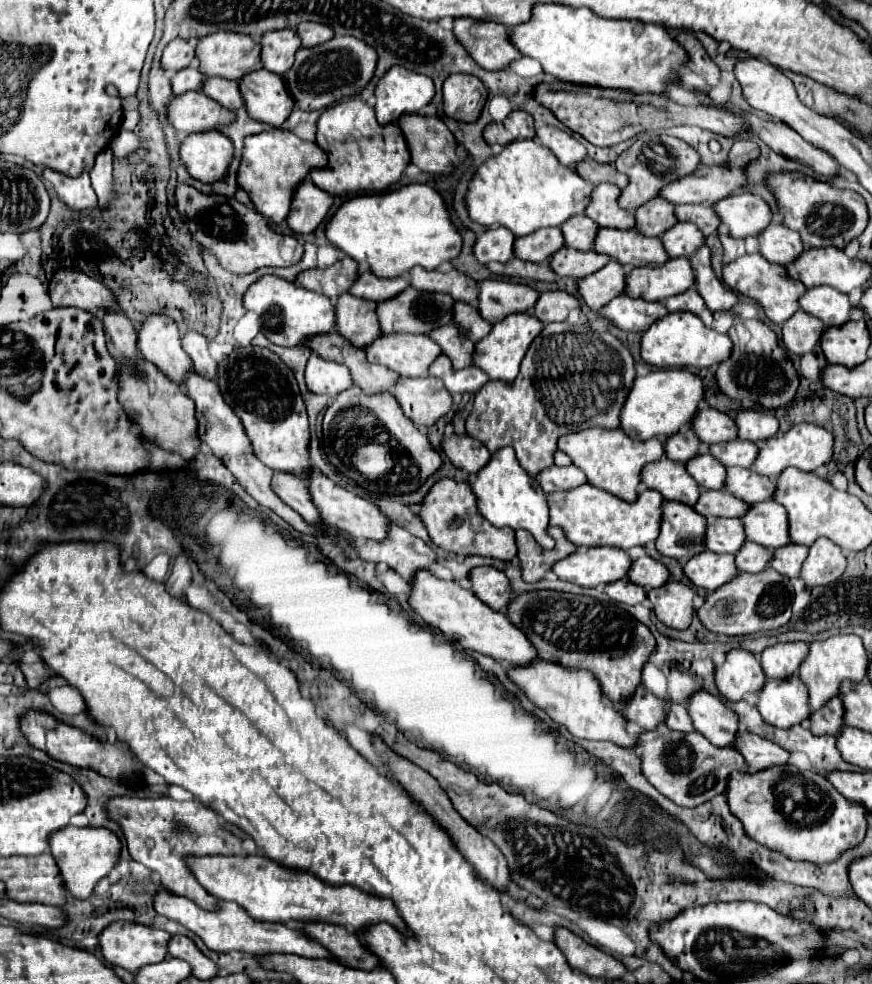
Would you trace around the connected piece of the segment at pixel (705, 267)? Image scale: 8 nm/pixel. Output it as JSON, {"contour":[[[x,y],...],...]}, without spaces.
{"contour":[[[700,246],[700,250],[696,250],[696,254],[692,254],[690,266],[694,270],[694,278],[696,278],[696,290],[700,292],[700,296],[704,298],[706,306],[710,310],[728,310],[732,308],[738,298],[734,292],[730,292],[726,288],[726,284],[722,284],[712,268],[710,268],[710,248],[708,246]]]}

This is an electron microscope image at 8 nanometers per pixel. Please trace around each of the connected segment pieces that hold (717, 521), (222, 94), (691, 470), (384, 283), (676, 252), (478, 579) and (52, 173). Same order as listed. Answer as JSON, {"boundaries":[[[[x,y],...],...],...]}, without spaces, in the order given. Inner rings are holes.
{"boundaries":[[[[708,518],[706,548],[718,554],[736,554],[744,544],[744,528],[738,518]]],[[[206,78],[202,92],[206,96],[210,96],[212,100],[220,102],[220,106],[224,106],[228,110],[242,108],[238,82],[232,82],[232,80],[226,80],[226,78]]],[[[698,454],[696,458],[692,458],[692,462],[684,464],[688,474],[698,482],[698,486],[702,488],[724,488],[724,476],[726,470],[724,466],[720,466],[720,462],[716,462],[716,458],[712,460],[712,454]]],[[[364,270],[364,272],[358,272],[358,278],[354,280],[354,284],[352,284],[352,288],[348,292],[352,296],[358,296],[358,298],[382,302],[382,300],[394,298],[396,294],[400,294],[408,286],[410,284],[408,284],[406,276],[400,276],[400,278],[378,278],[372,272]]],[[[678,222],[676,226],[672,226],[672,230],[666,230],[660,240],[664,242],[666,254],[670,258],[676,256],[688,256],[692,254],[700,244],[704,244],[704,236],[702,232],[690,224],[690,222]]],[[[476,566],[468,574],[472,582],[472,592],[490,608],[500,610],[508,606],[510,596],[506,594],[510,590],[508,578],[504,572],[500,572],[494,566]]],[[[44,170],[44,178],[54,186],[58,196],[72,208],[72,210],[86,210],[96,208],[96,194],[90,184],[90,174],[78,174],[76,178],[68,178],[58,170]]]]}

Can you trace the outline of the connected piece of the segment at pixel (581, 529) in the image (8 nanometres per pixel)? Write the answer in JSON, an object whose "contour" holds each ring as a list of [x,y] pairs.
{"contour":[[[584,484],[564,492],[548,492],[550,526],[560,526],[564,536],[576,546],[616,546],[628,550],[632,546],[644,546],[658,538],[660,532],[660,506],[662,494],[656,490],[642,490],[636,502],[624,502],[596,486]]]}

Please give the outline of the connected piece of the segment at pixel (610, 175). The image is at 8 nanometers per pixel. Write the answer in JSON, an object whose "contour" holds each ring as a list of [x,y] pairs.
{"contour":[[[584,160],[576,164],[576,172],[580,178],[584,178],[588,184],[600,184],[600,182],[612,182],[616,186],[626,186],[626,176],[614,170],[612,164],[598,164],[594,160]]]}

